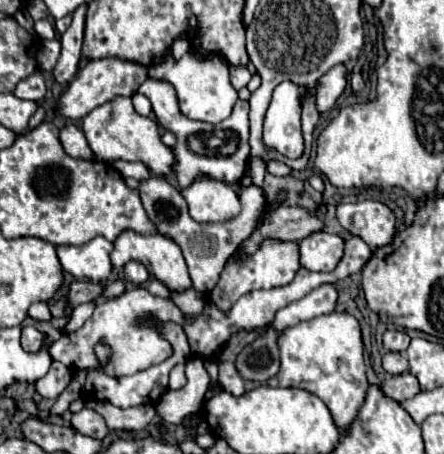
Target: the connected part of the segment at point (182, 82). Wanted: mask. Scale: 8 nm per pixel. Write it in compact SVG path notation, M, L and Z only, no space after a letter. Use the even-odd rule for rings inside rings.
M188 52L182 60L176 62L170 54L166 56L164 62L152 66L148 74L158 80L166 80L176 88L180 110L192 120L202 120L202 122L212 122L212 124L222 122L232 114L232 108L238 100L238 92L232 88L230 78L228 78L228 66L218 56L202 58L196 52Z

